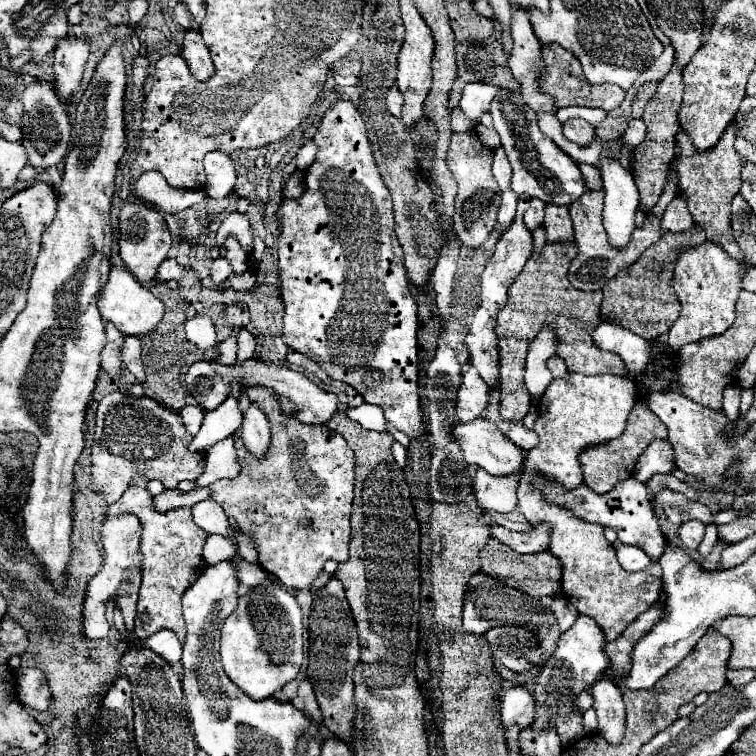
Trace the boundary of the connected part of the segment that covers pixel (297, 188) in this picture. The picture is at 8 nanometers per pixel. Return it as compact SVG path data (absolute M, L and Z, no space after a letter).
M295 172L291 174L291 178L287 180L287 186L285 186L285 196L289 198L297 198L303 194L303 174L301 172Z

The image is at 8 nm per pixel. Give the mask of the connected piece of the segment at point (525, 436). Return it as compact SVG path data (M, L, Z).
M511 424L511 426L509 426L509 432L507 432L507 438L509 438L513 444L517 444L519 448L523 448L523 450L531 450L531 448L537 446L537 442L539 442L535 430L525 428L523 424Z

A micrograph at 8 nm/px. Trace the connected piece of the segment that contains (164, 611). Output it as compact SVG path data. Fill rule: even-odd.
M143 474L134 477L131 486L123 493L122 497L108 507L109 516L131 513L139 516L143 526L143 582L139 588L139 602L137 602L137 616L135 616L135 636L151 636L163 628L173 630L179 642L185 642L185 622L181 614L181 596L185 594L187 586L203 574L207 562L203 560L203 544L207 532L203 532L191 518L191 508L175 508L169 512L157 512L153 506L153 496L149 494L147 478Z

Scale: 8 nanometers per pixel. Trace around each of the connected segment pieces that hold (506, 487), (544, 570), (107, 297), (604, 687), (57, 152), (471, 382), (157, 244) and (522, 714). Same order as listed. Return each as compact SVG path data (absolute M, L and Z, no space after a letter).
M483 468L475 474L475 496L477 504L483 512L499 512L507 514L513 512L517 506L517 484L521 480L521 474L509 474L509 476L493 476L487 474Z
M491 538L487 542L487 546L481 552L481 562L483 562L483 572L489 574L491 578L521 590L523 594L541 600L541 598L553 598L553 596L561 596L561 564L559 558L555 558L555 554L551 554L549 550L537 552L537 554L517 554L515 550L511 550L507 544L499 542L497 538Z
M111 268L109 282L99 298L99 312L105 320L113 322L125 336L143 336L151 332L163 318L163 302L151 294L145 286L135 282L135 278L123 268Z
M601 678L589 688L589 692L599 718L599 734L607 742L619 744L625 732L625 704L621 690L609 678Z
M35 82L23 90L21 102L23 102L23 120L21 120L23 140L21 140L21 144L25 146L25 150L29 154L29 164L39 170L57 166L69 150L71 124L69 124L65 106L61 104L61 100L55 94L55 86L47 84L47 82Z
M465 366L463 380L457 394L457 418L461 422L471 422L483 414L489 404L491 388L479 378L473 366Z
M125 204L119 214L119 254L127 266L127 270L139 280L149 282L155 278L159 264L167 258L167 252L171 248L171 232L167 228L167 222L161 212L157 212L149 204Z
M511 686L505 688L501 694L501 720L503 726L509 728L513 724L519 724L521 728L527 728L535 718L535 700L533 692L527 686Z

